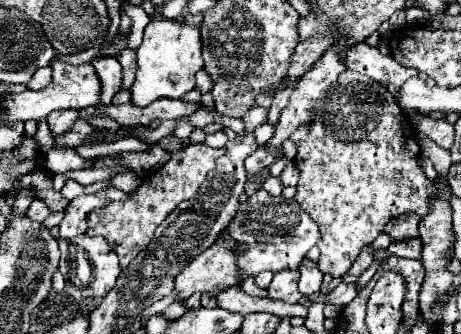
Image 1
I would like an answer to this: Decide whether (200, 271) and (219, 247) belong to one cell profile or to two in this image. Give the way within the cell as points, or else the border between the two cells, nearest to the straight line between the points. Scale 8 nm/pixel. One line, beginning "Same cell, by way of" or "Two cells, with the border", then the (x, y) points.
Same cell, by way of (209, 275)

